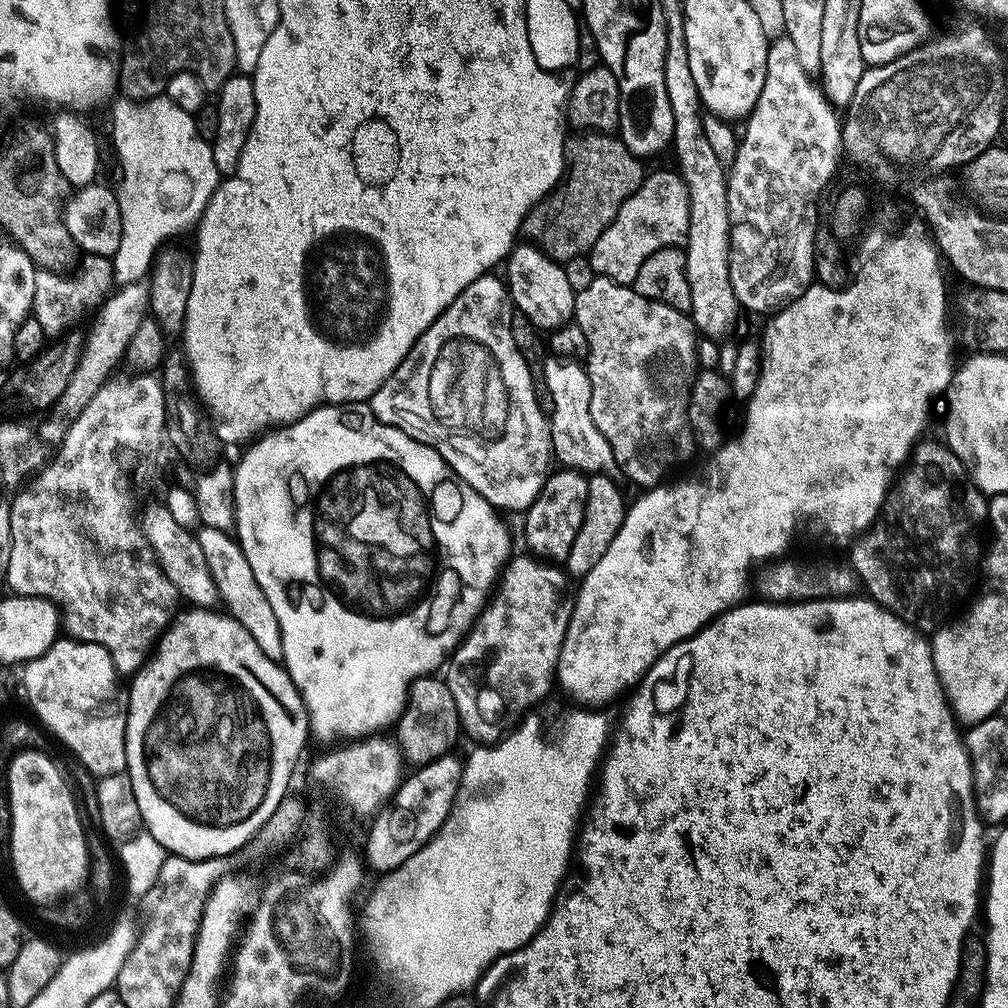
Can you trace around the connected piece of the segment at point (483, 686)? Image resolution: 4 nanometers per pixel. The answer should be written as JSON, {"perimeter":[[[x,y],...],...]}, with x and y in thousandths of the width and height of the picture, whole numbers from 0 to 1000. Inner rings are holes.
{"perimeter":[[[527,550],[509,551],[500,561],[490,590],[472,613],[468,626],[456,636],[455,643],[443,656],[444,668],[439,668],[454,700],[456,721],[461,731],[472,734],[473,739],[483,740],[499,734],[547,683],[552,673],[552,658],[562,633],[562,621],[567,608],[568,584],[563,584],[564,572],[555,563]]]}

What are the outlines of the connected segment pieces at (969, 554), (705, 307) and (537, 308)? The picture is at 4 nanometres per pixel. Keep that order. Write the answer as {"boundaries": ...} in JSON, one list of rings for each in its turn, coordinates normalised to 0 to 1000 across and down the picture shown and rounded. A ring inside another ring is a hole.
{"boundaries":[[[[914,436],[905,445],[899,463],[877,495],[869,519],[852,533],[854,536],[846,542],[843,555],[845,566],[861,581],[860,590],[917,629],[928,627],[949,606],[947,603],[952,598],[955,600],[961,594],[968,563],[974,560],[972,527],[975,524],[977,527],[980,514],[980,496],[976,489],[960,473],[956,459],[940,445],[939,439],[930,437]]],[[[674,3],[659,8],[659,21],[663,27],[661,44],[661,93],[669,109],[667,143],[675,176],[683,187],[685,200],[685,228],[681,253],[688,321],[699,334],[722,333],[730,325],[730,316],[736,313],[734,301],[724,282],[724,239],[722,236],[722,177],[719,164],[712,161],[704,141],[700,141],[698,115],[692,85],[688,85],[688,72],[685,70],[685,50],[681,50],[679,9]]],[[[516,240],[504,251],[503,262],[502,281],[511,309],[517,310],[533,327],[556,325],[568,316],[572,290],[562,276],[559,261],[546,257],[530,242]]]]}

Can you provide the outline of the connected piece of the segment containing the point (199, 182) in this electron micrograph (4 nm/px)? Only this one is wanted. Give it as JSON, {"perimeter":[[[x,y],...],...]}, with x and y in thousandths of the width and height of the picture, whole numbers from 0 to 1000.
{"perimeter":[[[164,93],[147,99],[130,99],[121,95],[112,100],[110,107],[111,141],[121,173],[119,187],[115,188],[121,233],[112,247],[110,260],[112,281],[123,285],[136,282],[146,275],[152,254],[163,240],[163,235],[173,234],[185,227],[188,229],[197,219],[211,188],[217,183],[218,172],[212,164],[209,142],[198,136],[193,116],[173,103]]]}

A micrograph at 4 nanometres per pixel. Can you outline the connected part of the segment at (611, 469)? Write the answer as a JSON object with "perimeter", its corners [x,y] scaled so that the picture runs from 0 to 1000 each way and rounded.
{"perimeter":[[[545,352],[539,358],[540,381],[548,396],[546,420],[548,423],[548,450],[561,465],[580,470],[607,470],[612,467],[611,455],[605,446],[605,438],[597,435],[589,415],[585,415],[585,375],[583,366],[574,357],[559,357]]]}

